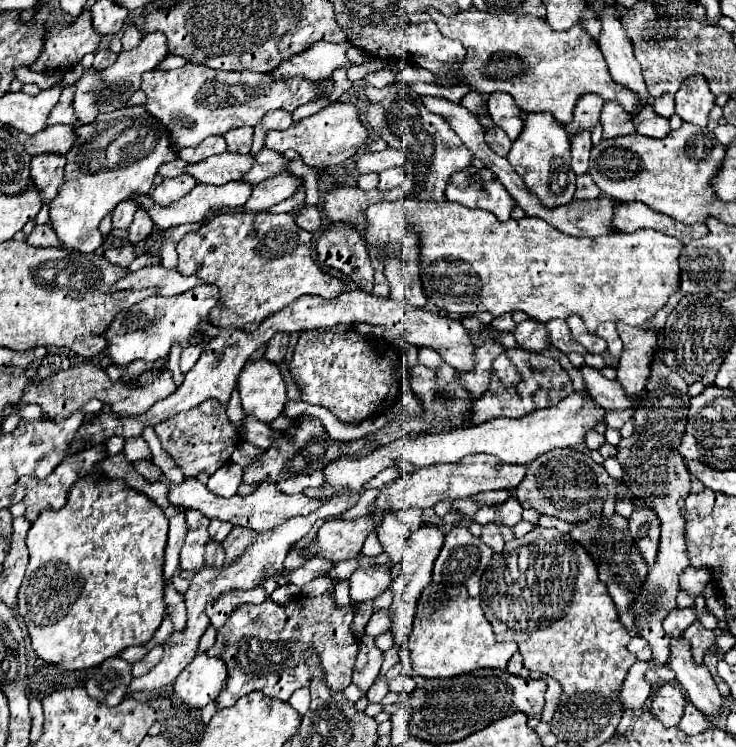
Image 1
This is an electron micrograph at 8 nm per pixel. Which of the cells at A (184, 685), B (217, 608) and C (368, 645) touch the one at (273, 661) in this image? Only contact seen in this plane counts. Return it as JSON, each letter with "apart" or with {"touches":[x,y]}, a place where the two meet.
{"A":{"touches":[226,669]},"B":{"touches":[238,606]},"C":{"touches":[355,660]}}

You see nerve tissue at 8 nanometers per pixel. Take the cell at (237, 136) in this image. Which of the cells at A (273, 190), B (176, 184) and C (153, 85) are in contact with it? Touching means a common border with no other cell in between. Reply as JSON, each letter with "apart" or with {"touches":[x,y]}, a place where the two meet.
{"A":"apart","B":"apart","C":{"touches":[237,127]}}

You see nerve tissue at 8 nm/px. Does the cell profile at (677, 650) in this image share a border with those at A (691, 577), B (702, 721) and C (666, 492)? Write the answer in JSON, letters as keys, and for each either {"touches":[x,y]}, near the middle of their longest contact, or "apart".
{"A":"apart","B":{"touches":[700,710]},"C":{"touches":[669,650]}}

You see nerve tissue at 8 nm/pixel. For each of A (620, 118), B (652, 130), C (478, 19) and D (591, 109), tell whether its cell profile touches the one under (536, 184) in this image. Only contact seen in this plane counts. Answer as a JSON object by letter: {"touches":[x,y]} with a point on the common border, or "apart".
{"A":"apart","B":"apart","C":{"touches":[546,113]},"D":{"touches":[566,131]}}

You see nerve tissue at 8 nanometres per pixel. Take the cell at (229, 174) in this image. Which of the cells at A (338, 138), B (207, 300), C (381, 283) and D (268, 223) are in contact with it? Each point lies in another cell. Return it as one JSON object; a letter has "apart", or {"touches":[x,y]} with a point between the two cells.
{"A":"apart","B":"apart","C":"apart","D":"apart"}

